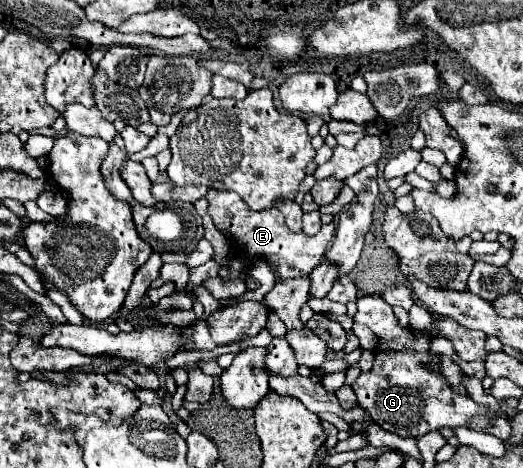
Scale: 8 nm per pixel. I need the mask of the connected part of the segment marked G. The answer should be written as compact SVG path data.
M363 296L357 300L357 314L353 316L355 324L369 326L379 339L373 368L367 374L359 374L351 386L359 406L369 412L373 422L397 436L417 438L443 426L467 426L473 416L485 414L485 406L475 404L469 396L453 392L447 378L439 372L439 360L435 354L431 354L429 346L429 338L433 338L433 334L427 330L399 328L395 324L395 315L385 312L387 309L392 311L381 296Z

